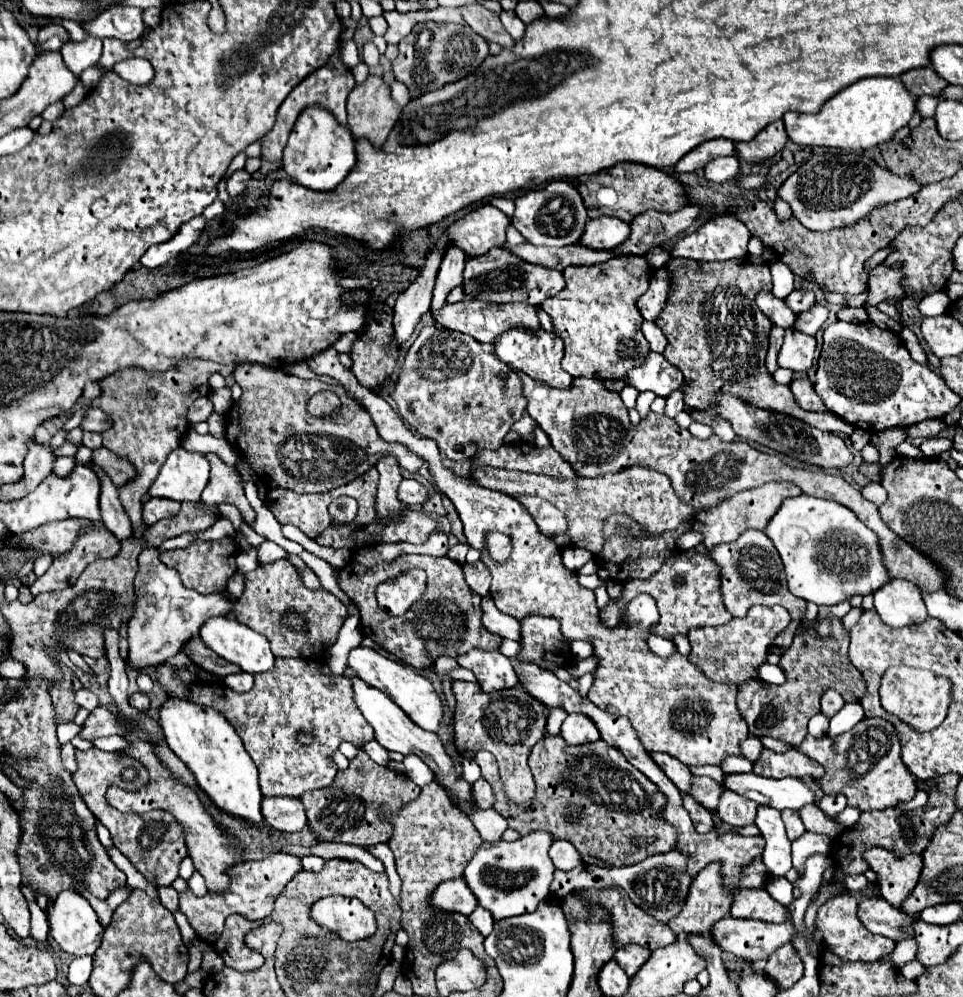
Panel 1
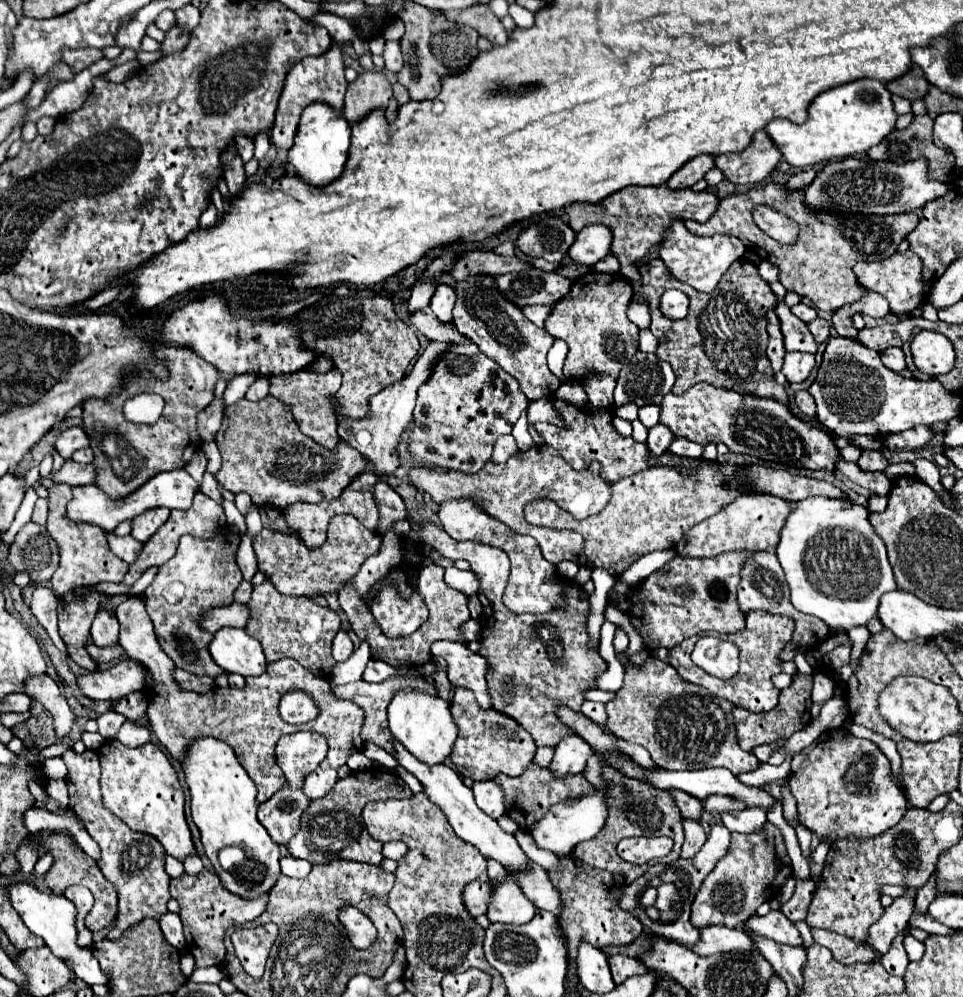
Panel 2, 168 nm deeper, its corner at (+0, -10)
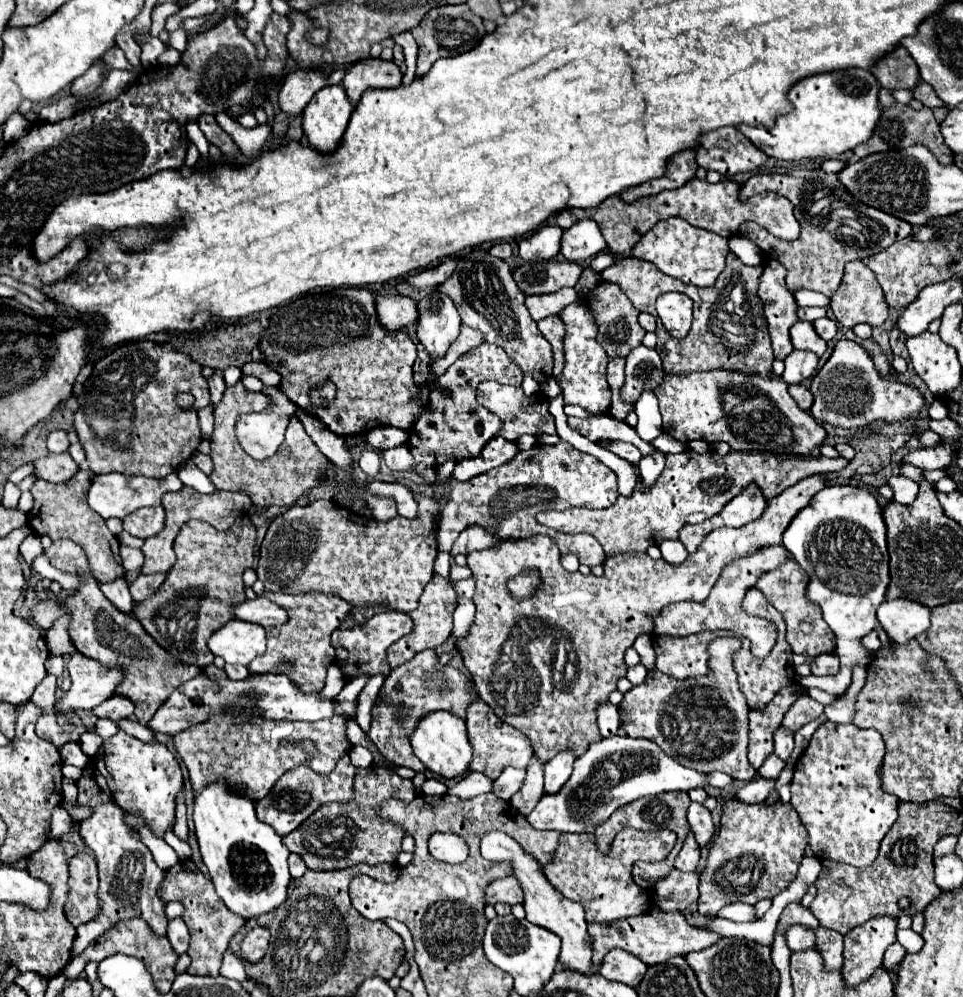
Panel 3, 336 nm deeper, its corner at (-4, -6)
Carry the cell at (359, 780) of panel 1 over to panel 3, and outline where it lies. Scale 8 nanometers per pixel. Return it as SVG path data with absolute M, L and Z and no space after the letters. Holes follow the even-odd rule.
M381 767L357 769L355 773L355 801L351 803L327 803L321 805L301 827L283 837L283 843L291 853L297 853L305 865L313 871L335 871L359 863L391 863L395 865L401 853L401 841L405 829L399 824L385 822L377 817L377 809L387 799L401 799L405 803L413 801L413 783L401 779L395 771Z

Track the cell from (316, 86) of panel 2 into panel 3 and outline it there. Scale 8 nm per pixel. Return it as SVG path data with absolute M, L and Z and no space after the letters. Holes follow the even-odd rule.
M299 69L289 73L283 79L283 89L279 93L279 107L281 111L285 111L289 117L299 115L305 105L311 101L313 93L317 93L317 89L325 87L325 75L313 69Z

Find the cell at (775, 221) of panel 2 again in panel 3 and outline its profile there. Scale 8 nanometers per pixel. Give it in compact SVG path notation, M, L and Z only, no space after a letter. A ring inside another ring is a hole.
M693 177L679 189L661 191L659 195L643 197L635 203L623 203L617 195L613 195L593 209L573 209L573 207L563 209L555 217L555 225L559 225L561 229L569 229L573 223L577 223L581 219L593 219L599 225L599 229L613 253L629 251L659 219L669 219L669 217L683 217L689 223L693 223L695 227L709 229L709 231L719 233L723 237L737 235L739 225L745 221L755 221L757 225L761 225L763 229L767 229L769 233L773 233L775 237L785 239L785 241L795 241L799 237L801 225L797 223L797 219L793 215L793 205L789 199L781 197L779 193L759 193L757 197L751 197L749 201L741 201L739 187L741 185L733 179L723 179L721 183L709 183L705 179Z

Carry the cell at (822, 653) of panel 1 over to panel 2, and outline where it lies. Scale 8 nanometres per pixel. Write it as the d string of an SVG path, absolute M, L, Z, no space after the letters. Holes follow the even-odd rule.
M795 673L791 685L781 691L779 705L773 711L769 711L769 713L753 713L753 711L735 707L733 717L735 717L737 739L739 739L741 749L753 751L753 747L757 747L757 745L773 743L777 739L789 739L793 733L805 729L805 725L809 721L809 707L811 707L811 691L809 689L811 687L813 687L813 673L811 675Z

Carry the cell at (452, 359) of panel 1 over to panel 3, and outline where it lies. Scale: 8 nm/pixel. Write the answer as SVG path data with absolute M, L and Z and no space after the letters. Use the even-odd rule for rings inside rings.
M483 343L469 353L461 355L439 379L439 383L451 391L451 397L443 397L437 389L429 395L429 413L423 413L421 419L411 429L409 437L409 451L419 463L439 467L445 461L463 461L469 457L475 457L491 437L501 429L501 421L497 415L483 409L477 399L475 391L481 381L499 381L505 385L521 385L521 369L515 361L507 357L507 353L493 345Z

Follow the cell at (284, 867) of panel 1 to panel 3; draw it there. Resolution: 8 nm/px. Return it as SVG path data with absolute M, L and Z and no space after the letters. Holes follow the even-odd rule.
M191 859L187 861L179 861L175 867L171 867L165 873L165 879L161 883L161 889L157 891L157 895L169 903L169 901L179 901L183 903L183 915L181 919L185 921L191 941L189 941L189 949L187 955L191 957L191 965L187 967L187 971L191 975L201 975L201 977L217 977L219 975L219 967L221 967L221 959L223 953L229 945L229 939L245 925L245 919L237 917L235 913L231 913L225 903L221 901L221 897L217 897L217 891L213 889L213 883L209 877L205 877Z

